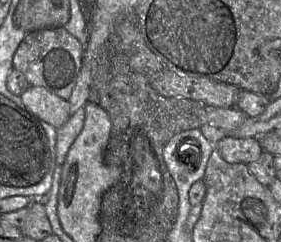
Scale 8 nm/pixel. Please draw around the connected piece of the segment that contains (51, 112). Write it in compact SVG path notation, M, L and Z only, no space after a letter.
M30 86L21 96L26 109L58 129L70 118L70 104L43 87Z

